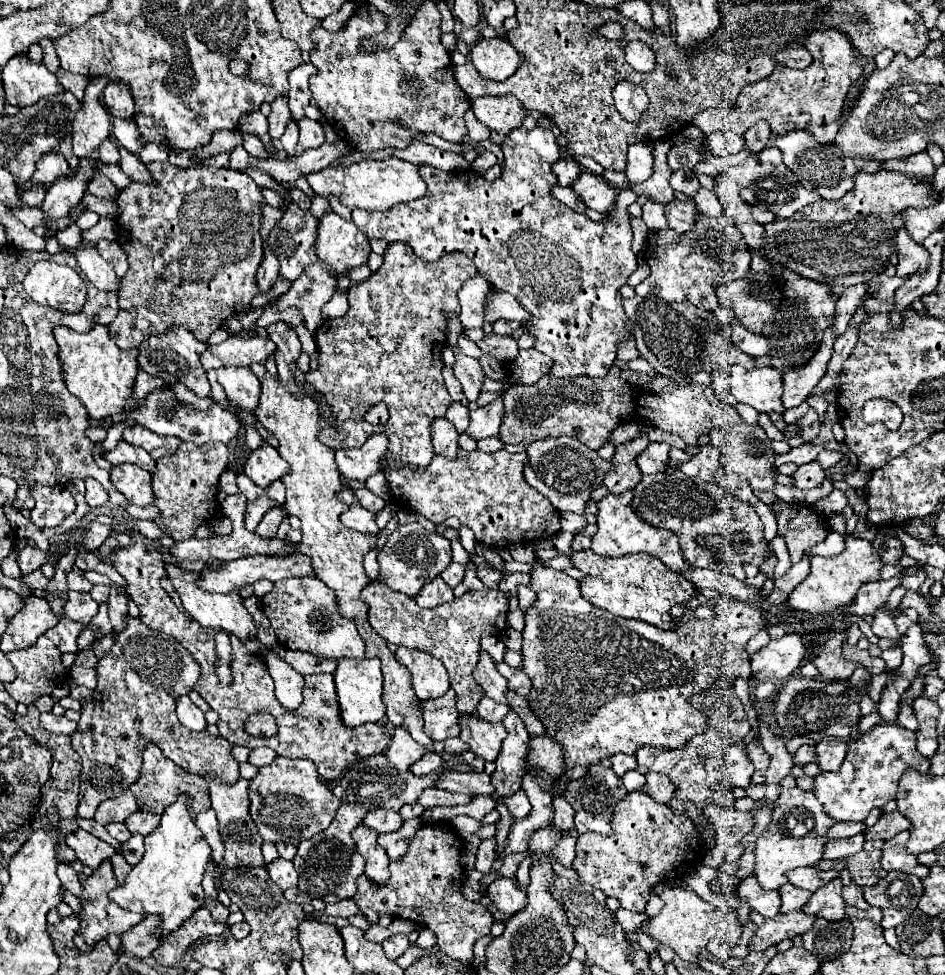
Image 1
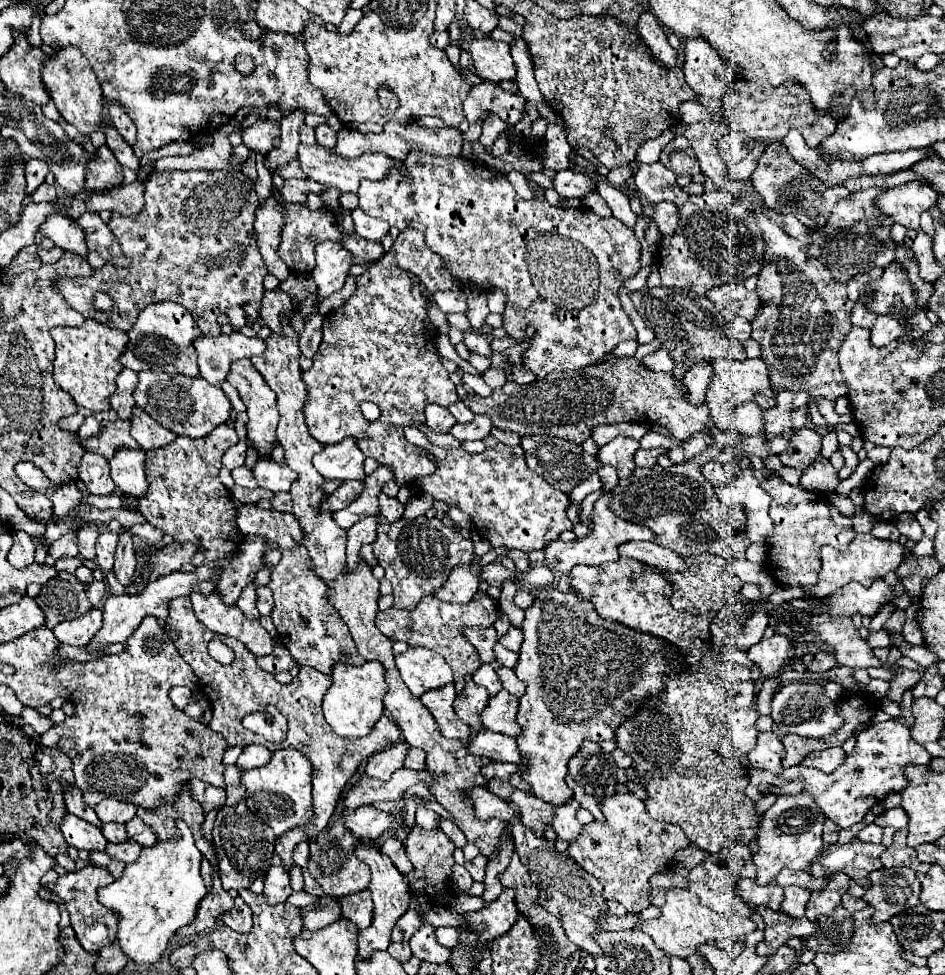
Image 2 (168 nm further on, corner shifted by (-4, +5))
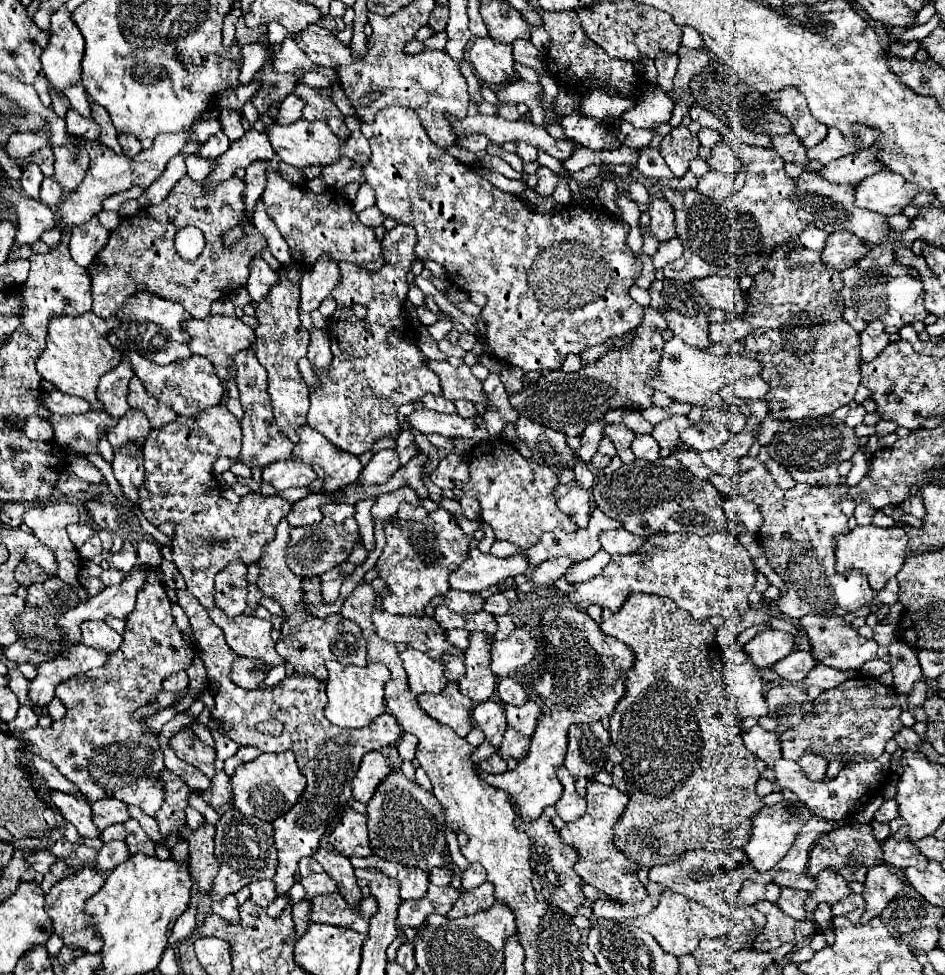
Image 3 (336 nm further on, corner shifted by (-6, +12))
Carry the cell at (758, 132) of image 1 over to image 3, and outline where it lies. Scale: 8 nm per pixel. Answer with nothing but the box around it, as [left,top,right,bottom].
[696,170,744,200]

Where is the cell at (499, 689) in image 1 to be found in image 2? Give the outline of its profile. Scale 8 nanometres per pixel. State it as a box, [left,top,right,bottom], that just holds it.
[466,627,498,663]

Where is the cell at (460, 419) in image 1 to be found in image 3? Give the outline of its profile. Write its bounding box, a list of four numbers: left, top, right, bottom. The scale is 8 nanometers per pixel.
[454,400,478,418]

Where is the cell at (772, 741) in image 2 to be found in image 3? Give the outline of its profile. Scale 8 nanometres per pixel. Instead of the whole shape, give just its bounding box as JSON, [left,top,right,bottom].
[742,726,782,768]

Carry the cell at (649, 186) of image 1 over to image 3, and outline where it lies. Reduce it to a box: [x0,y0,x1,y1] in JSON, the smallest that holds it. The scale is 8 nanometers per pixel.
[660,146,806,282]

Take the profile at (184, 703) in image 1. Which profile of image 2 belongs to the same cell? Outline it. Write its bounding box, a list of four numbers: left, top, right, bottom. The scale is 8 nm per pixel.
[168,687,192,709]

